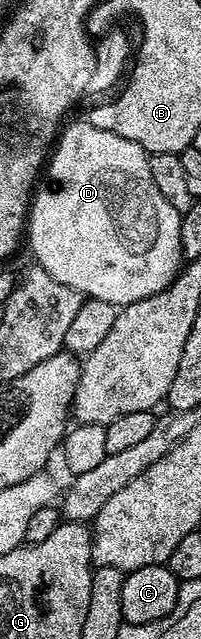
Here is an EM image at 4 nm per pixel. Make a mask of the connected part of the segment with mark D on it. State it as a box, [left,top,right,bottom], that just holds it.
[28,120,184,308]

